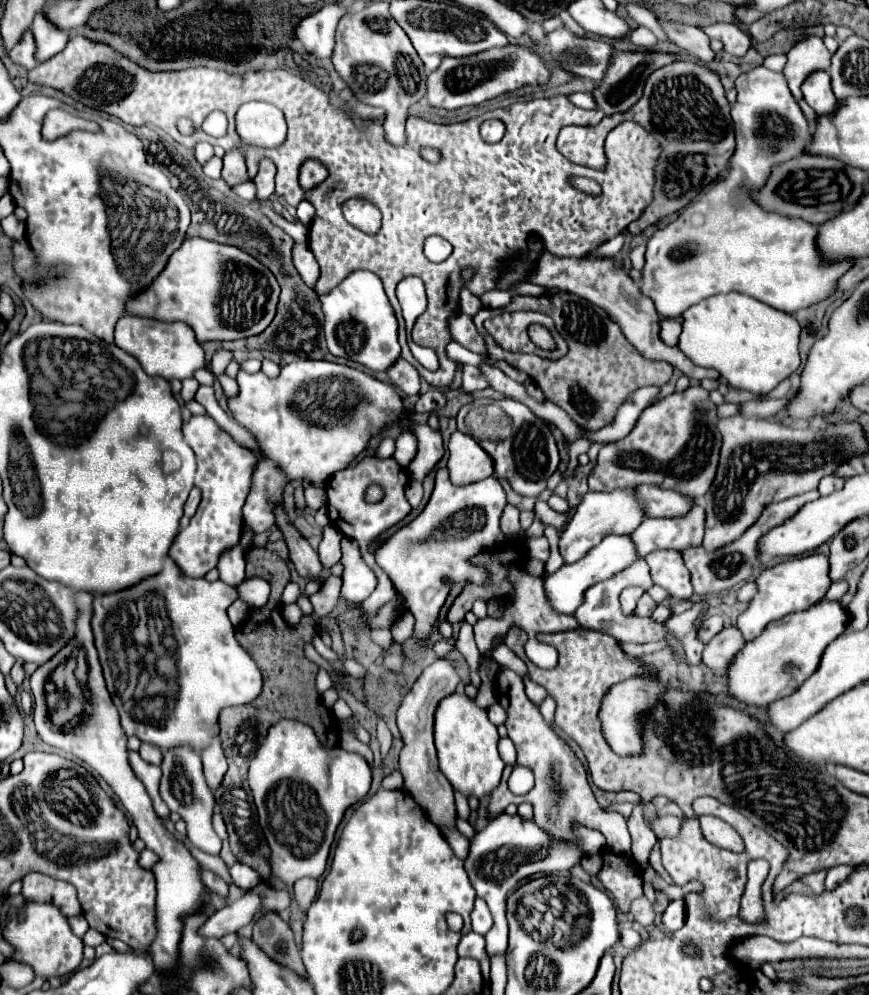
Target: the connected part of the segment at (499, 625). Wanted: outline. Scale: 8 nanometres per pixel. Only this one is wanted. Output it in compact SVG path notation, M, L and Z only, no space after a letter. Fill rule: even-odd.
M514 566L510 568L510 580L516 586L516 596L512 602L506 602L504 606L504 618L496 620L496 618L484 618L484 634L480 634L480 626L476 628L474 624L474 636L476 636L476 646L484 644L484 652L492 650L494 640L504 636L512 624L520 624L520 628L524 628L528 632L528 636L536 636L540 632L562 632L562 630L576 630L580 628L578 620L574 614L562 614L562 612L554 612L554 608L548 602L548 596L544 592L544 580L530 576L526 570Z

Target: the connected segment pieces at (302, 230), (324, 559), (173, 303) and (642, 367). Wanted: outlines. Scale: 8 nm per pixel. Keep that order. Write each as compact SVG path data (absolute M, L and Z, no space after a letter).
M262 206L262 212L270 219L270 221L284 230L295 243L306 243L309 236L309 229L299 222L289 222L283 217L275 214L269 208Z
M328 524L324 528L324 538L322 538L320 548L318 548L318 556L320 556L320 562L324 568L330 568L332 564L336 564L340 560L342 538L344 538L342 532L338 532L338 528L334 528L334 524Z
M186 238L182 248L178 248L178 252L170 256L170 264L166 266L166 272L162 272L162 276L158 276L158 280L146 292L140 292L134 300L130 300L128 314L130 316L138 314L162 322L184 322L194 330L198 342L238 340L238 338L260 334L272 322L276 314L278 296L280 296L280 286L274 274L244 250L218 244L212 240Z
M558 292L552 296L540 296L540 298L514 296L508 307L482 308L474 316L474 324L476 324L478 332L486 336L485 320L504 311L522 310L546 312L548 316L552 316L558 332L566 338L566 342L570 346L568 354L562 360L552 362L552 360L543 359L534 354L506 352L496 342L490 342L490 356L506 360L510 366L526 372L540 386L544 396L550 402L558 404L562 410L566 410L568 416L584 430L600 430L600 428L608 426L616 416L616 410L630 398L630 394L634 390L644 388L644 386L664 386L672 376L670 364L652 362L652 360L642 358L642 354L626 340L626 336L622 334L618 324L614 320L610 320L610 316L602 308L598 308L574 294L570 294L570 298L566 298L566 292Z

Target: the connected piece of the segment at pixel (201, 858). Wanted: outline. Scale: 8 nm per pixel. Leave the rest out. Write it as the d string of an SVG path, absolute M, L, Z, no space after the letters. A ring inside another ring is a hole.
M184 838L184 846L190 850L190 854L194 854L194 858L196 858L204 868L216 872L216 874L222 876L228 884L232 884L232 878L230 878L230 874L228 874L228 866L224 864L224 860L222 860L220 856L212 856L212 854L206 854L206 852L198 850L196 846L192 846L192 842L190 842L188 838Z

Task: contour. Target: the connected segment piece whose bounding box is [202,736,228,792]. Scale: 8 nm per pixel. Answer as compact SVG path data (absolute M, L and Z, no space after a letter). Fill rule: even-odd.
M218 736L214 738L214 744L210 744L210 748L206 748L206 752L202 752L202 764L204 764L204 776L208 786L212 788L212 792L220 786L224 774L226 774L226 758L222 754L220 748L220 740Z

